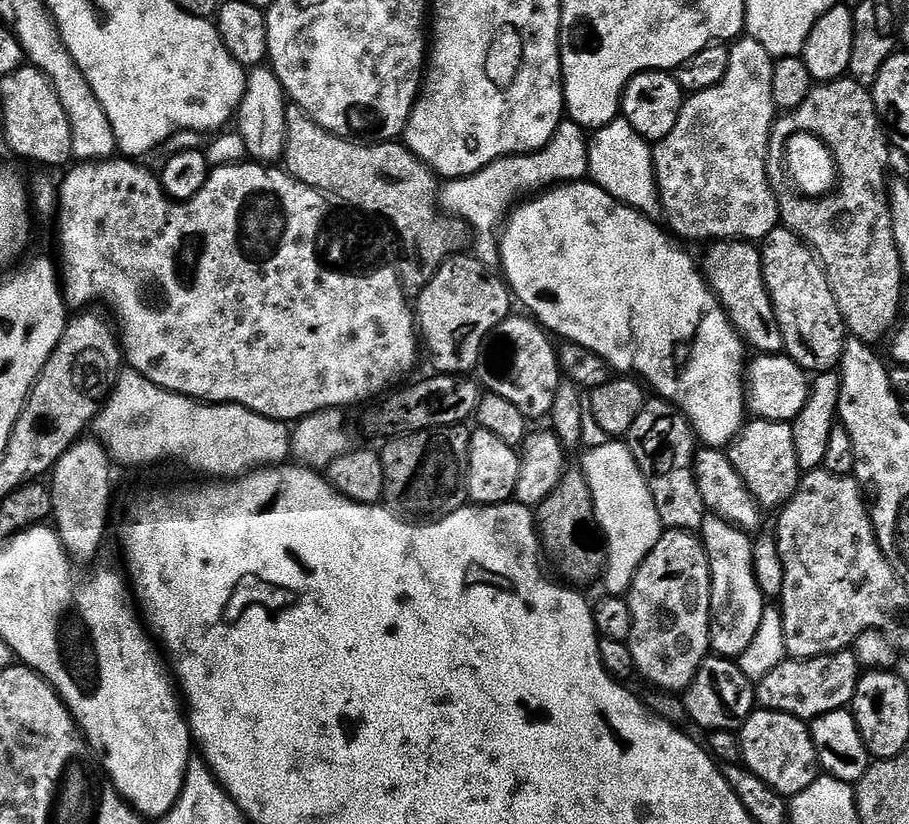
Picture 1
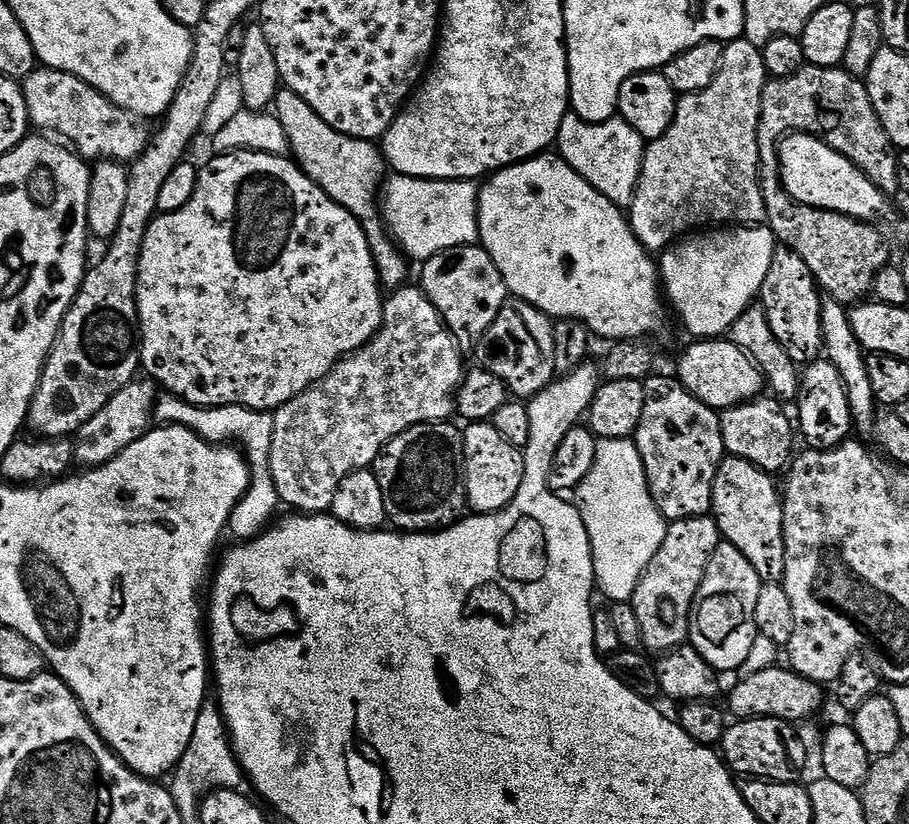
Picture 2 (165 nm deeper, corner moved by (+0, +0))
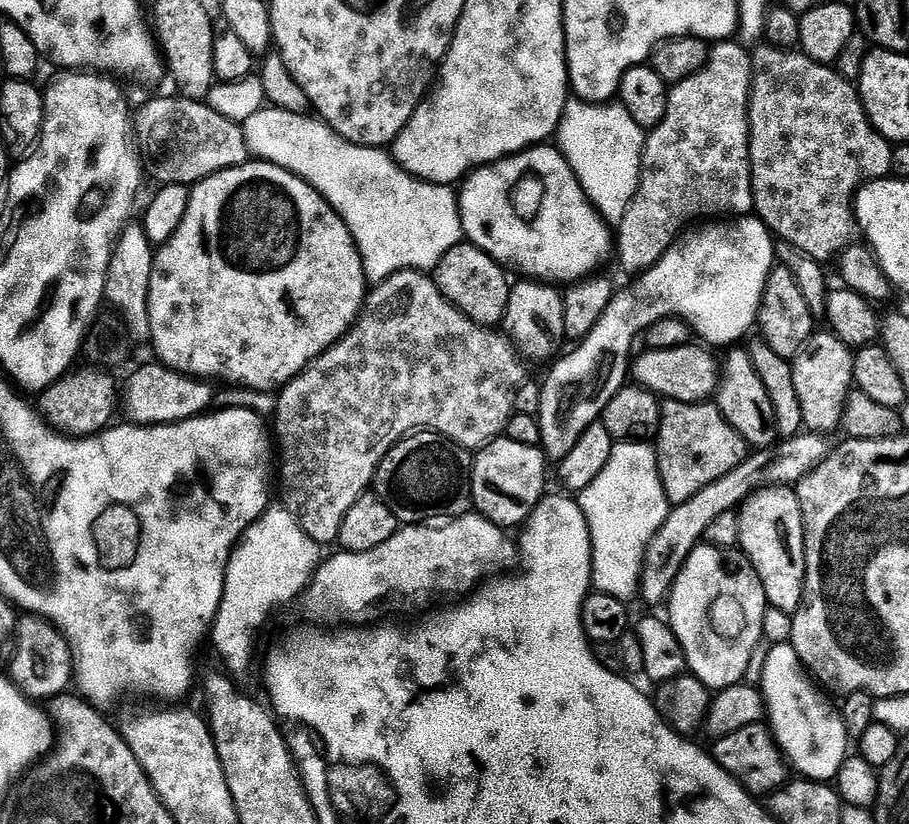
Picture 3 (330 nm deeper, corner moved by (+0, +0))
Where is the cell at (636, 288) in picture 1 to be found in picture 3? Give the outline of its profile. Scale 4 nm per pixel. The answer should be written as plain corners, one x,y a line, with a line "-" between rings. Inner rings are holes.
533,146
525,151
517,152
515,156
506,156
503,160
496,161
495,164
486,164
483,168
476,169
463,181
462,187
459,189
458,199
460,201
460,220
464,223
465,237
471,243
475,244
486,254
490,254
501,264
507,266
509,269
517,268
518,271
524,272
525,277
535,278
540,282
547,282
553,286
571,286
577,282
583,281
585,278
591,277
592,272
604,259
614,252
614,236
609,225
605,224
600,213
597,212
596,207
588,201
588,195
582,190
582,186
578,182
578,178
574,174
574,170
570,170
570,166
566,162
566,158
555,147
549,146

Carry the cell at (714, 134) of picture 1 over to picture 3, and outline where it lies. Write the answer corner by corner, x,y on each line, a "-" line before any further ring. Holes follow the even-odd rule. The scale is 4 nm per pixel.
733,42
713,43
708,53
706,66
702,66
702,70
698,70
698,74
686,78
682,83
671,85
668,94
666,114
662,118
662,122
647,133
644,141
644,157
642,158
642,166
640,167
640,185
634,194
634,198
630,202
630,206
624,211
622,222
618,225
618,235
614,240
615,255
617,257
620,255
620,264
628,272
641,274
652,268
662,259
668,248
677,241
681,233
685,231
683,228
686,227
691,220
704,220
707,216
714,216
710,218
741,218
747,217
749,213
753,211
752,161
748,158
748,141
750,139
748,106
752,95
752,58
749,49
745,47
743,43
732,43

